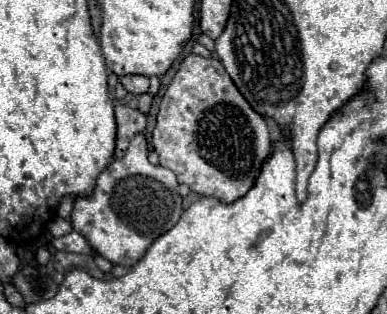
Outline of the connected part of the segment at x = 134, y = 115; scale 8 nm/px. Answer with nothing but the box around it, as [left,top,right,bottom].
[115,105,147,157]

